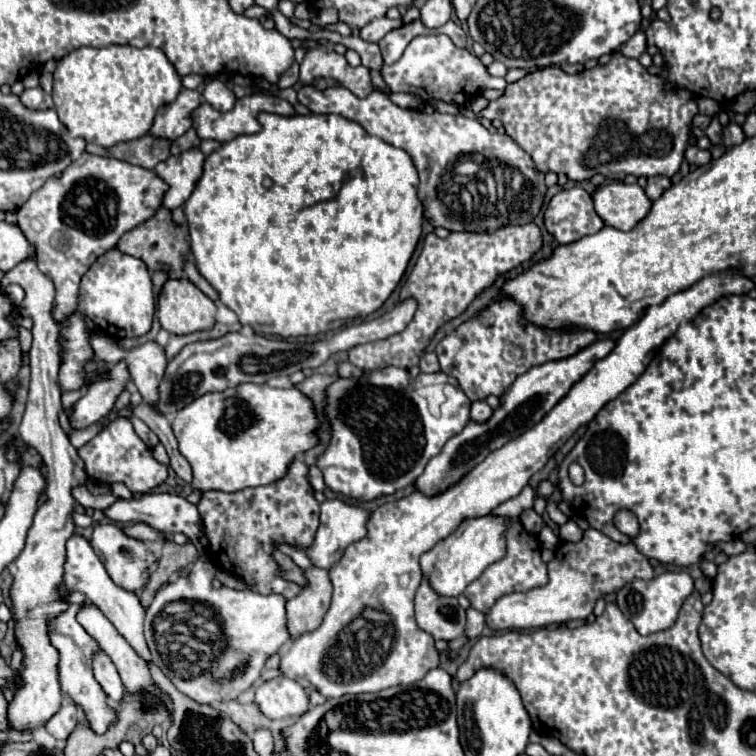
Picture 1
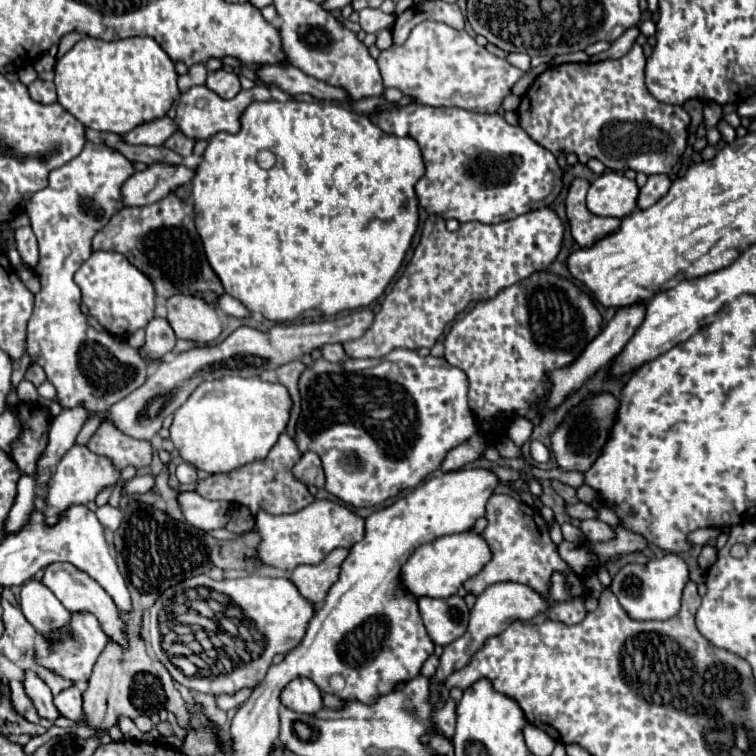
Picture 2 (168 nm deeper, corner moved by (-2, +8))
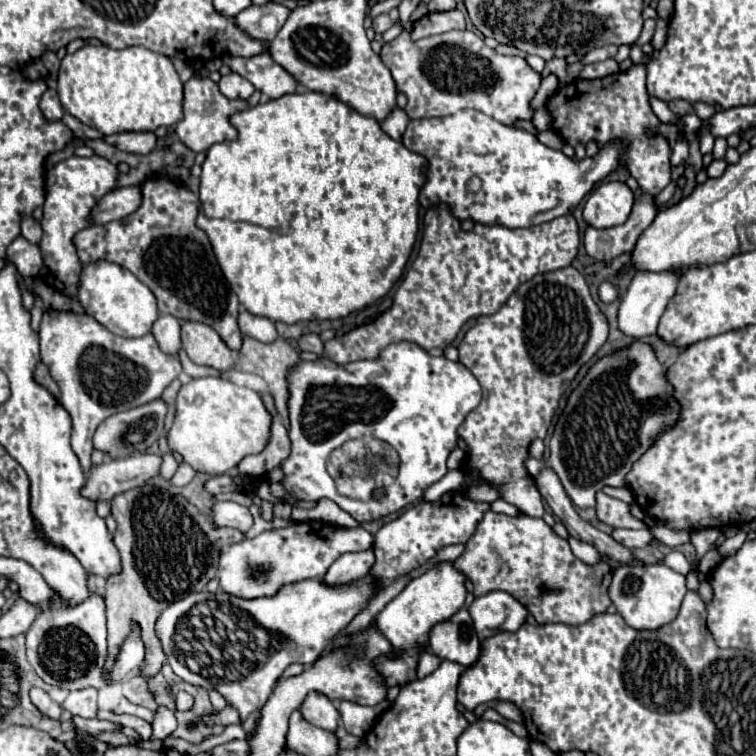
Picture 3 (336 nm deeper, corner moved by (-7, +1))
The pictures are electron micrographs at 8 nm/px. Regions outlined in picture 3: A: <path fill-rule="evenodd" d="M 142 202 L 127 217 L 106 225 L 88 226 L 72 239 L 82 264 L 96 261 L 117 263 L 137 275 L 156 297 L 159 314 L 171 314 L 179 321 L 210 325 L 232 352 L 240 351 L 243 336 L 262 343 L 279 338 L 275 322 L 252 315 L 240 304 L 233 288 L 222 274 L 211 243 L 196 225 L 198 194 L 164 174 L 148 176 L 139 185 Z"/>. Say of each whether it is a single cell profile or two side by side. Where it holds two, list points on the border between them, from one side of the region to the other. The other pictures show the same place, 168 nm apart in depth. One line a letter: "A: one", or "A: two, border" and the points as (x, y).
A: two, border (242, 307), (236, 320), (239, 331), (243, 335)

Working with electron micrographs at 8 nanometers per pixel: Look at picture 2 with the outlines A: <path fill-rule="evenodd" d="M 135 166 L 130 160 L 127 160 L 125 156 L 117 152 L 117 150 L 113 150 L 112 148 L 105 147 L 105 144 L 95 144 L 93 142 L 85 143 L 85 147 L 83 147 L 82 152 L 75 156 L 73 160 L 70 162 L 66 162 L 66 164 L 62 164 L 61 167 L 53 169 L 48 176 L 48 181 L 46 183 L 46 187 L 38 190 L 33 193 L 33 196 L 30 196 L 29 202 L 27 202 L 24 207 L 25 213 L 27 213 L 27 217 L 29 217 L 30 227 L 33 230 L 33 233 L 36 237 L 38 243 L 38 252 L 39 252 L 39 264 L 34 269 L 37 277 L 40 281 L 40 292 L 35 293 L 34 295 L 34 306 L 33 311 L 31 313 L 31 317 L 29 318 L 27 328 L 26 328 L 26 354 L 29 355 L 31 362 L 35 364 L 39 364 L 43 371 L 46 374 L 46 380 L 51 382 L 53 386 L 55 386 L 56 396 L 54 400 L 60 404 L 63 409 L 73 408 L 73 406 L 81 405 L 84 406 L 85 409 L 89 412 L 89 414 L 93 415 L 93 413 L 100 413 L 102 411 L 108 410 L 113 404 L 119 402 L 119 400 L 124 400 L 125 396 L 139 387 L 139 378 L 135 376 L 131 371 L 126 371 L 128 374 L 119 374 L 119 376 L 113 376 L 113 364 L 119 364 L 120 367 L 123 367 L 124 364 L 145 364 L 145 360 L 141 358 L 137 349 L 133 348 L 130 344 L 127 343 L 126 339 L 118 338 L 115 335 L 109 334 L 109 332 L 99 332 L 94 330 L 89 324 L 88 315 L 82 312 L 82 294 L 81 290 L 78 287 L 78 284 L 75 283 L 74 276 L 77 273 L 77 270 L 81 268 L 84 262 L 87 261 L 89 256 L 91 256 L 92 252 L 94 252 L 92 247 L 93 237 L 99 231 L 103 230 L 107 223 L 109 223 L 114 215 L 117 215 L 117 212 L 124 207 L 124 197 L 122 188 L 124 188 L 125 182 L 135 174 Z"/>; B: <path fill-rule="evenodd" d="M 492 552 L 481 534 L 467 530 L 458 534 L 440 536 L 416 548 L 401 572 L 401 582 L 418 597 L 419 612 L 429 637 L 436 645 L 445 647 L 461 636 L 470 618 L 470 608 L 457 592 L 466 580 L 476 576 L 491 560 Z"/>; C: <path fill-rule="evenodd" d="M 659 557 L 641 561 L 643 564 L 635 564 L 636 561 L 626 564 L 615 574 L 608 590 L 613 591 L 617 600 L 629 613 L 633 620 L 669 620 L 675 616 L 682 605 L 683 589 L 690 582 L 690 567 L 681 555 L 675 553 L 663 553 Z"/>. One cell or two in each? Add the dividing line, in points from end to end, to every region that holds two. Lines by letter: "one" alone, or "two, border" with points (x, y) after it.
A: one
B: two, border (456, 595), (453, 594), (447, 597), (420, 595), (418, 597)
C: one

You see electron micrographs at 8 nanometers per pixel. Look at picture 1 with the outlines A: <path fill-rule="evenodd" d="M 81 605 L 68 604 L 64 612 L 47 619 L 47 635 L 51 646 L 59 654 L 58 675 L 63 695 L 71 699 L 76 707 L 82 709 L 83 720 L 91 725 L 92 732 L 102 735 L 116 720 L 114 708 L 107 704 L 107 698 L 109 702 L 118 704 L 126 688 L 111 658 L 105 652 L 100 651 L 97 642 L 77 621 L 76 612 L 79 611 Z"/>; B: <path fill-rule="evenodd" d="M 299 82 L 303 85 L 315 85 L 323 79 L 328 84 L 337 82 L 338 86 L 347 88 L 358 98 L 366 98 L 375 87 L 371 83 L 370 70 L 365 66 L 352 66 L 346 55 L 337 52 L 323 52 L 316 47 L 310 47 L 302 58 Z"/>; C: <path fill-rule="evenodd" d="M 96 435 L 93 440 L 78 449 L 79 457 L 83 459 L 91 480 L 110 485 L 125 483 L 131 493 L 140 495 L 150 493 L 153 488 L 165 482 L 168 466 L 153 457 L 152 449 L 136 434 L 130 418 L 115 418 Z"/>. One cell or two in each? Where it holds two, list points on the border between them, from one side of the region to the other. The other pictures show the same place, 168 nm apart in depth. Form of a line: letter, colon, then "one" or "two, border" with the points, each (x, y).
A: two, border (99, 651), (91, 658), (91, 671), (94, 679), (107, 697)
B: one
C: one

